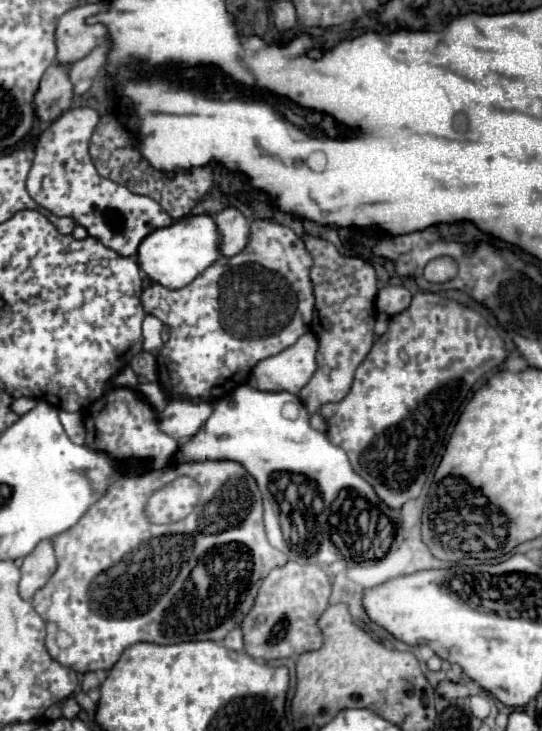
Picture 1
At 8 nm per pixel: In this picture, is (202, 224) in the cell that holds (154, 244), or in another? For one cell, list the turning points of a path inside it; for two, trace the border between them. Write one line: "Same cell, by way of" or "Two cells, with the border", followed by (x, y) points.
Same cell, by way of (152, 249), (180, 251)

